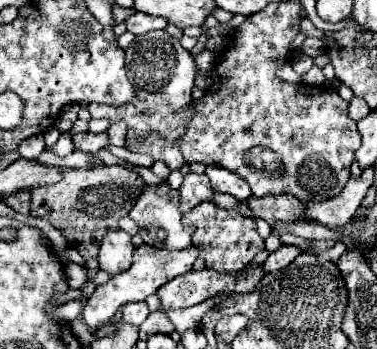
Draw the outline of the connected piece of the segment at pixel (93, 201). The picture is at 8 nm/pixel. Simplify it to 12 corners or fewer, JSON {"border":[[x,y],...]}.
{"border":[[119,165],[59,167],[31,215],[83,259],[119,229],[143,179]]}

